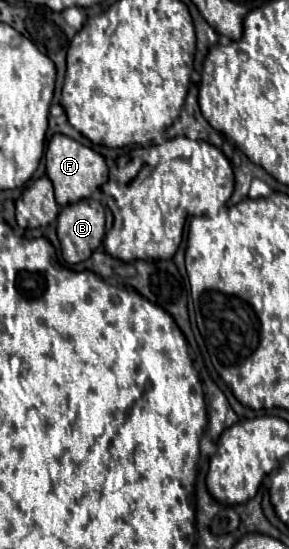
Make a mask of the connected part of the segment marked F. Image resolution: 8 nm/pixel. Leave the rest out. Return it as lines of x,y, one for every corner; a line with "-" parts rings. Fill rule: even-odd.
55,133
51,137
47,153
45,153
45,163
47,163
47,177
53,181
55,199
61,207
91,197
91,193
107,181
105,159
99,153
95,153
93,149
85,147
83,143
71,139
67,135
61,135
61,133

